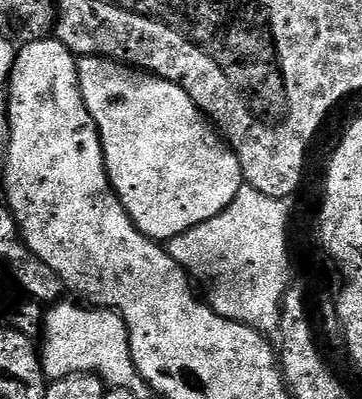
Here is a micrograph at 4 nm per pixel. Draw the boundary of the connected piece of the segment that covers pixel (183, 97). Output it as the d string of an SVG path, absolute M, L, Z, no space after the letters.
M78 57L77 71L79 72L79 84L83 92L85 107L87 108L87 112L91 112L91 116L95 120L97 131L101 137L103 152L105 153L105 167L109 173L109 183L113 186L113 190L119 196L123 208L129 213L133 223L148 238L168 240L179 236L183 232L195 228L195 224L203 224L203 220L211 220L215 216L219 216L223 212L223 208L227 208L227 204L231 204L231 200L235 200L239 188L243 185L241 161L237 159L237 154L229 147L229 143L221 137L220 133L211 125L209 119L194 104L191 96L187 96L187 92L183 92L183 88L179 88L174 82L168 82L134 67L126 66L123 62L114 62L111 58Z

